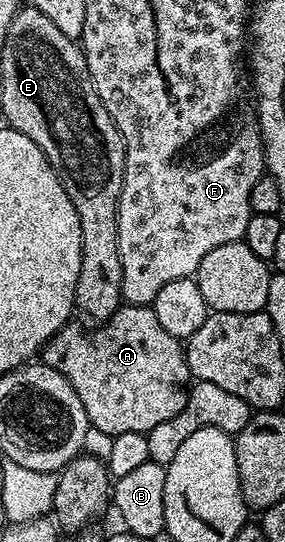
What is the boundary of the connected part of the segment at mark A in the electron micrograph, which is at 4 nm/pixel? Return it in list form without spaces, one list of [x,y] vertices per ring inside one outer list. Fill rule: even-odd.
[[[120,305],[108,322],[96,325],[88,334],[75,325],[64,326],[47,341],[41,362],[61,371],[69,380],[81,404],[85,404],[92,431],[100,430],[106,436],[121,432],[146,434],[164,420],[173,420],[185,408],[192,381],[187,355],[180,339],[161,328],[151,306]]]

